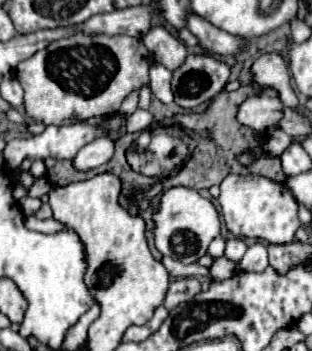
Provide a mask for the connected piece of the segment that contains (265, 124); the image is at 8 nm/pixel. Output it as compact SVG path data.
M252 96L238 110L240 124L264 134L278 128L278 122L282 118L284 102L278 96Z

